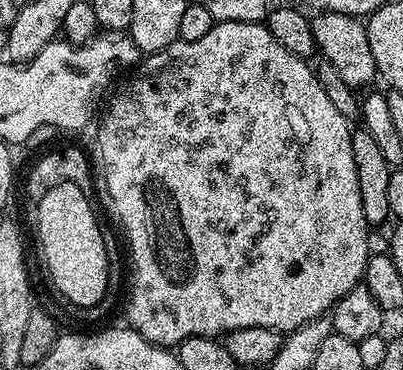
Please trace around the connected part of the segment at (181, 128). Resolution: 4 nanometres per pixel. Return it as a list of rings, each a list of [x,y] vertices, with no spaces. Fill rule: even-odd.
[[[219,20],[214,23],[212,30],[204,34],[204,38],[199,38],[196,42],[184,42],[177,39],[164,50],[149,53],[125,77],[126,85],[115,94],[109,97],[110,105],[101,113],[102,125],[98,128],[98,160],[102,163],[102,180],[106,183],[106,192],[110,195],[110,204],[114,207],[114,212],[118,215],[118,220],[122,223],[122,228],[126,231],[124,235],[125,243],[130,243],[128,256],[134,259],[134,289],[130,292],[130,305],[126,308],[126,316],[129,327],[135,332],[139,332],[143,338],[153,344],[158,344],[161,348],[173,349],[180,342],[184,342],[193,336],[213,336],[221,337],[223,334],[234,330],[242,330],[244,327],[268,327],[272,331],[285,334],[294,332],[300,326],[312,322],[318,316],[327,315],[333,309],[334,304],[348,290],[352,290],[356,285],[363,283],[366,275],[366,261],[371,255],[370,232],[364,218],[364,206],[360,206],[360,182],[356,182],[356,161],[352,159],[352,126],[351,121],[346,119],[344,114],[340,114],[335,106],[332,106],[331,99],[324,94],[324,89],[317,80],[315,69],[305,60],[301,60],[292,50],[284,50],[280,42],[266,29],[265,23],[259,22],[232,22],[231,20]]]

